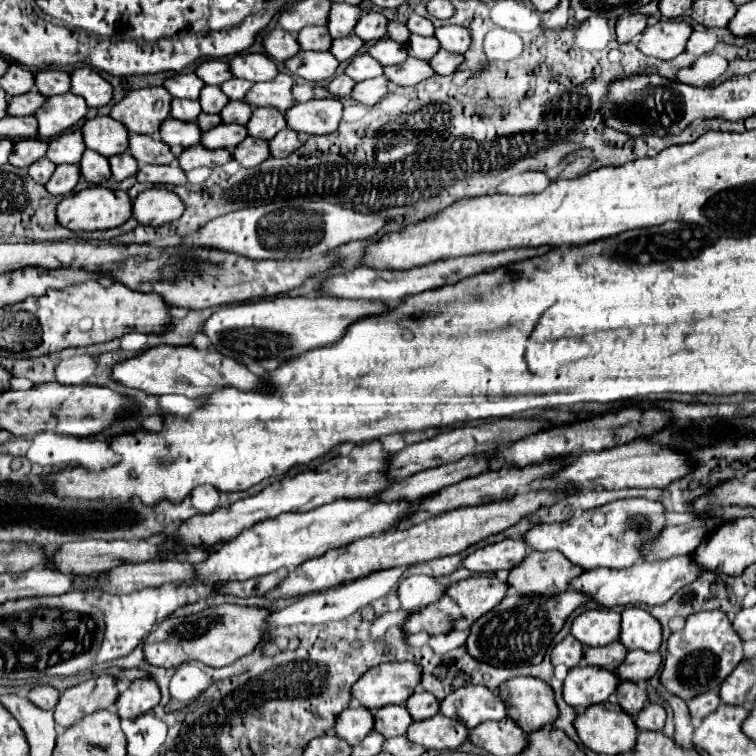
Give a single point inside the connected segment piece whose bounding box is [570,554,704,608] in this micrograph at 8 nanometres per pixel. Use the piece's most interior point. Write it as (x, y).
(651, 583)

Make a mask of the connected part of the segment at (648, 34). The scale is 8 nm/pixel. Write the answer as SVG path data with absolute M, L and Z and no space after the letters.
M664 18L642 32L638 50L644 52L646 56L672 60L686 50L686 42L690 34L692 34L692 26L688 22L676 22L676 20Z

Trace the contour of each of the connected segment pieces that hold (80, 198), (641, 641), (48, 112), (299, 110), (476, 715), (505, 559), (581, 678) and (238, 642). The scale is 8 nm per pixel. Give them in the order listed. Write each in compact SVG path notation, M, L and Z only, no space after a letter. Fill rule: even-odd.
M90 186L72 196L66 196L56 208L58 222L70 230L108 230L122 226L132 218L132 200L126 192L112 192L106 186Z
M630 606L622 612L622 632L620 632L620 642L628 648L628 650L646 650L646 652L656 652L662 644L662 624L644 608L638 606Z
M72 92L46 98L46 104L36 112L38 136L54 138L86 116L86 100Z
M338 98L310 100L294 104L284 112L292 130L302 134L330 134L336 132L342 120L342 102Z
M464 686L442 700L440 712L464 722L468 728L476 728L486 720L506 718L506 704L500 700L500 694L488 686Z
M506 538L502 542L472 552L462 562L462 566L466 566L472 572L484 572L484 574L510 572L510 568L520 564L520 560L524 560L526 554L528 554L528 546L524 544L524 540Z
M580 664L578 668L572 668L564 680L564 700L574 708L588 708L614 696L618 684L620 678L616 672Z
M220 604L190 616L168 618L162 620L158 628L154 628L144 640L144 656L150 664L162 668L176 668L184 662L202 662L212 668L222 668L258 648L258 644L268 634L270 614L270 608L264 606Z

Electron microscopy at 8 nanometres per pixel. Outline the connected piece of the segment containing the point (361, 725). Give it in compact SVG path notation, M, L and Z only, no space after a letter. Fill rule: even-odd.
M352 704L338 716L334 730L350 746L356 746L372 732L372 712L360 704Z

